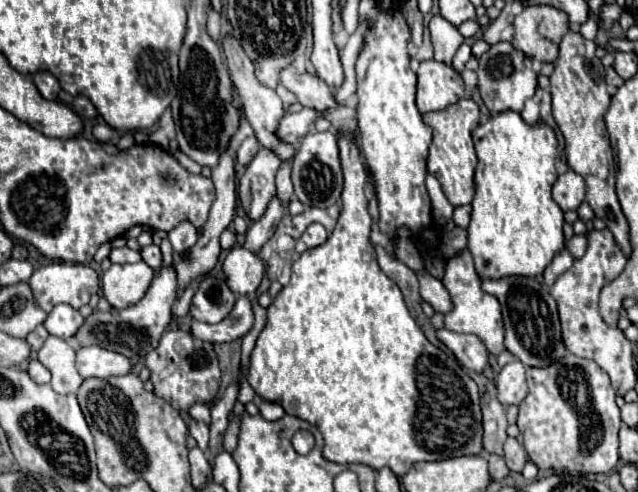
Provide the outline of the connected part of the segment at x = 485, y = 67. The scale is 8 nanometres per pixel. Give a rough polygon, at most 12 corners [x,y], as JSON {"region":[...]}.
{"region":[[512,43],[478,61],[478,89],[490,113],[522,111],[538,77]]}

